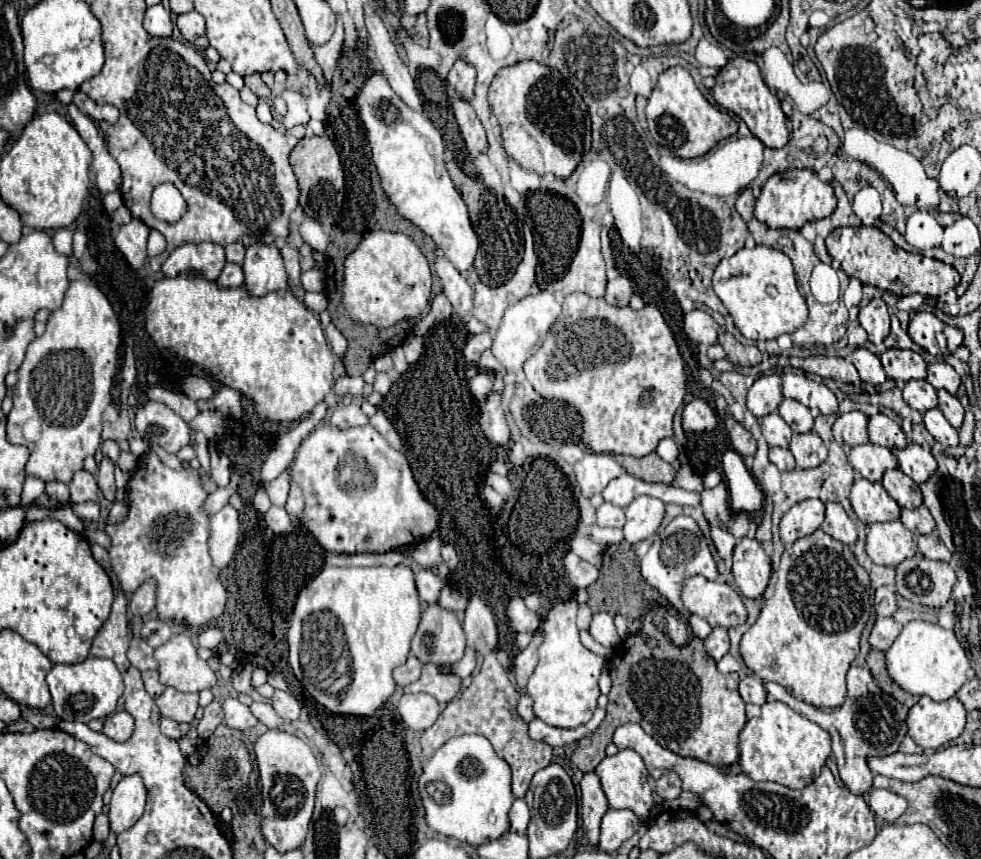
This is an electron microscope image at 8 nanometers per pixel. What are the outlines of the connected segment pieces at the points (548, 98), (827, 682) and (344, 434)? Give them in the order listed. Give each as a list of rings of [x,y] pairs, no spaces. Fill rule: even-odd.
[[[523,60],[513,66],[501,68],[489,88],[489,104],[501,126],[505,152],[525,170],[537,172],[539,176],[551,172],[559,178],[567,178],[591,148],[591,120],[587,106],[575,86],[569,84],[555,68],[549,68],[535,60]]]
[[[823,530],[799,538],[781,556],[777,570],[779,578],[773,588],[773,598],[767,598],[757,622],[743,634],[741,656],[761,680],[779,682],[795,698],[823,708],[837,708],[845,702],[845,674],[859,654],[861,632],[871,614],[871,582],[865,568],[857,562],[851,548],[833,540]]]
[[[331,424],[315,428],[299,446],[291,466],[291,476],[305,494],[303,522],[327,552],[383,554],[401,546],[409,546],[415,540],[421,542],[433,536],[433,532],[439,534],[439,510],[423,496],[405,454],[393,450],[371,424],[347,430],[335,428]]]

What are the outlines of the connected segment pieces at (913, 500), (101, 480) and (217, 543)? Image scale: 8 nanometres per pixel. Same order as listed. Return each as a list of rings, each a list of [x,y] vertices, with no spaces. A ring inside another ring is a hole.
[[[897,468],[883,474],[883,488],[901,508],[917,508],[921,504],[919,486]]]
[[[101,460],[99,462],[99,472],[97,472],[97,486],[101,490],[101,494],[115,504],[115,478],[113,478],[113,470],[115,466],[111,464],[111,460]]]
[[[225,504],[217,514],[211,516],[211,534],[209,534],[209,552],[217,568],[225,568],[239,540],[239,516],[231,504]]]

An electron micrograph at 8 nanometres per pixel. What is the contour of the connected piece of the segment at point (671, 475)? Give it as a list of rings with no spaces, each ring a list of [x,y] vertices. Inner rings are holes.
[[[655,452],[653,456],[645,456],[641,460],[637,458],[621,458],[623,468],[645,482],[661,482],[661,484],[673,484],[675,480],[675,468],[667,462],[663,462]]]

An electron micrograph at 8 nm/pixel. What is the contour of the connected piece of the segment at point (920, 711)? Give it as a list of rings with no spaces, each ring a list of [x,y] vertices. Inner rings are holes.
[[[921,696],[909,710],[907,726],[909,736],[921,748],[939,748],[963,734],[965,720],[965,708],[955,696],[945,702],[935,702],[929,696]]]

